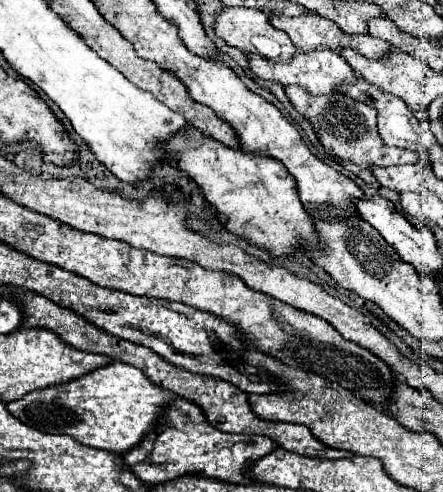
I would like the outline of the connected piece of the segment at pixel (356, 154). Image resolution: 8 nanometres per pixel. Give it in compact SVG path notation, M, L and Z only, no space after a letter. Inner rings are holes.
M287 87L285 89L293 107L311 121L313 131L317 133L323 149L327 155L339 157L343 161L351 161L363 169L375 167L389 167L389 165L403 165L403 163L417 163L419 155L413 151L403 151L397 147L389 147L377 133L377 111L361 101L351 99L349 95L331 95L331 97L311 97L305 89ZM329 105L329 113L325 113Z

